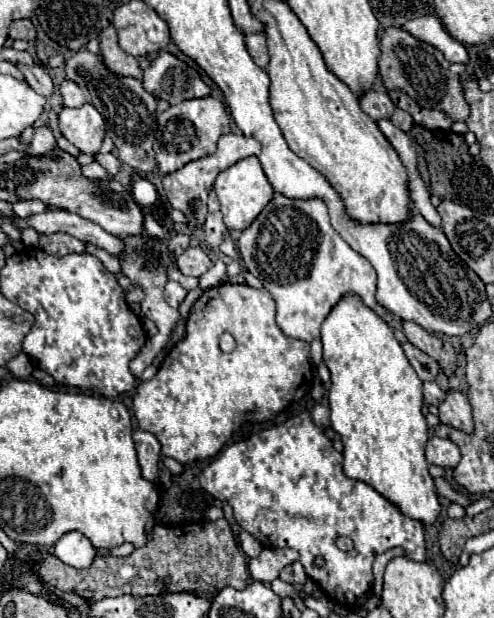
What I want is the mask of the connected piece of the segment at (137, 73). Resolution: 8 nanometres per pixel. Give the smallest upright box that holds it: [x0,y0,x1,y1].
[100,25,142,79]

